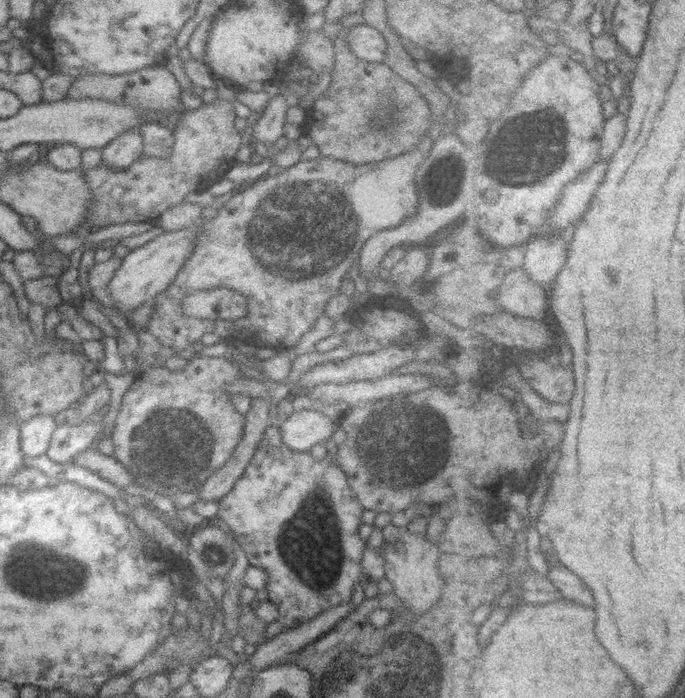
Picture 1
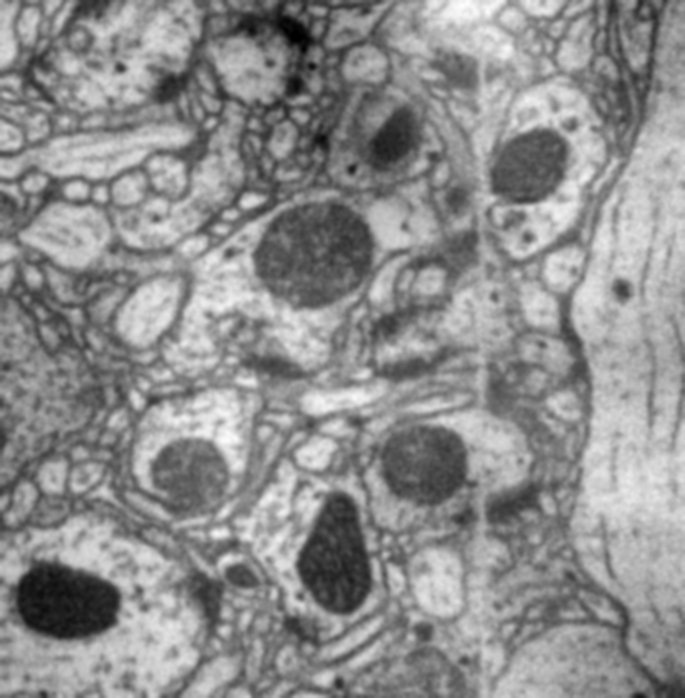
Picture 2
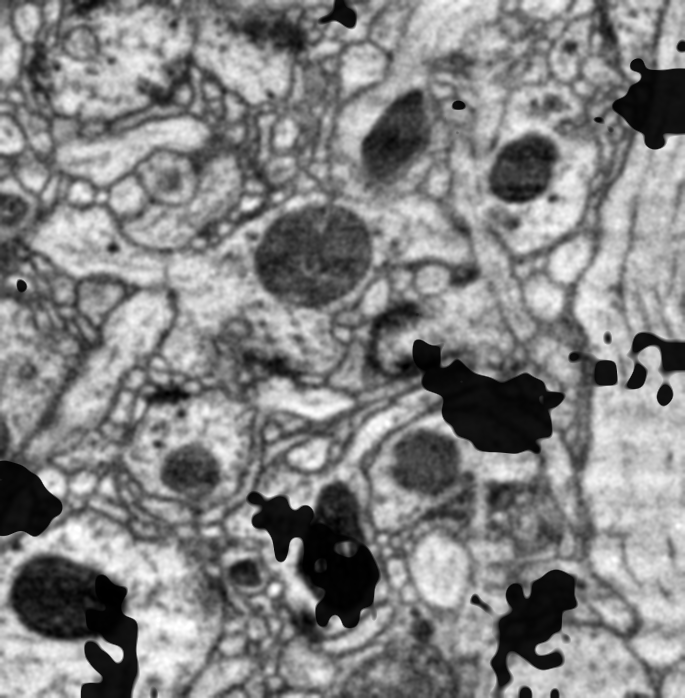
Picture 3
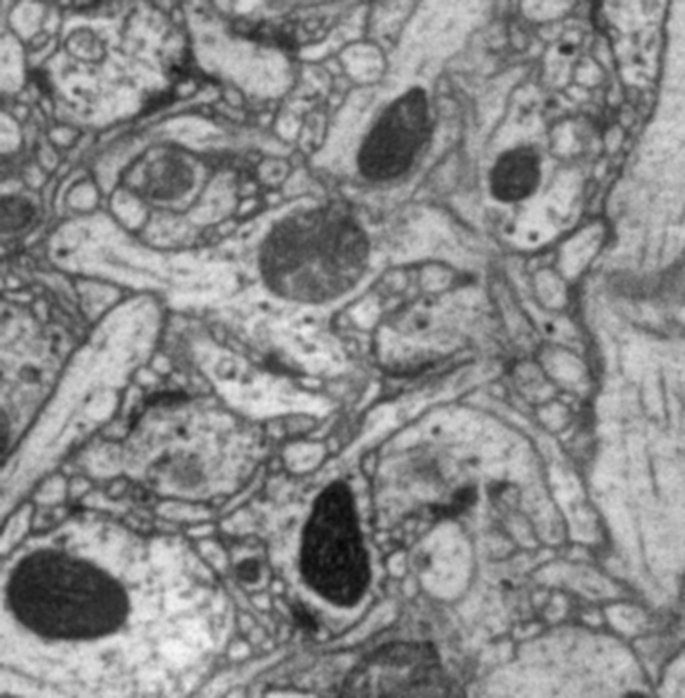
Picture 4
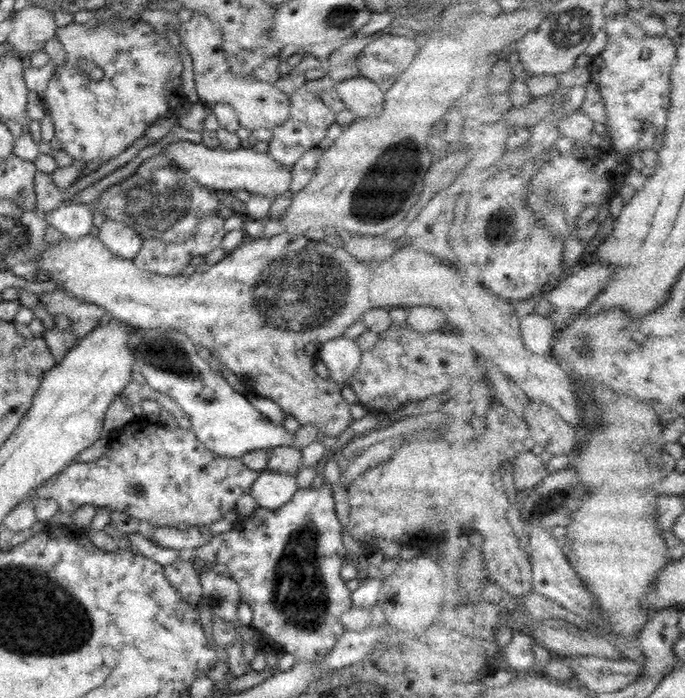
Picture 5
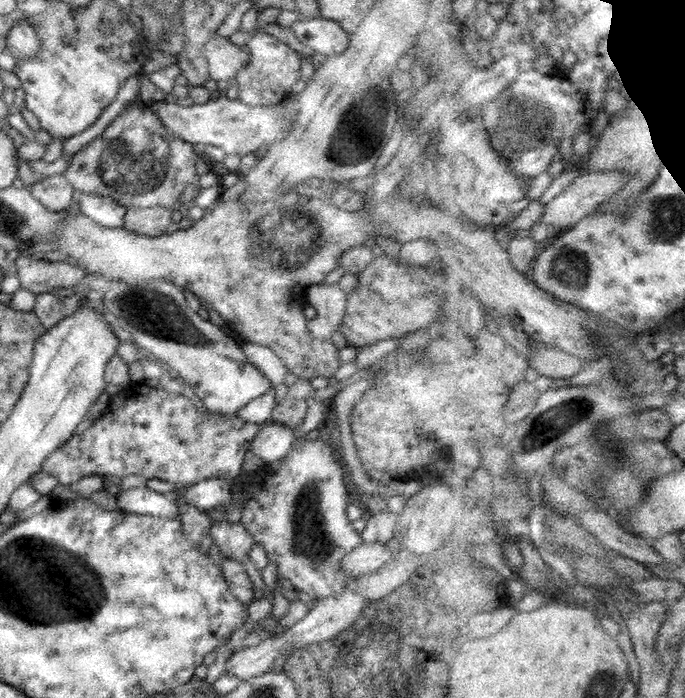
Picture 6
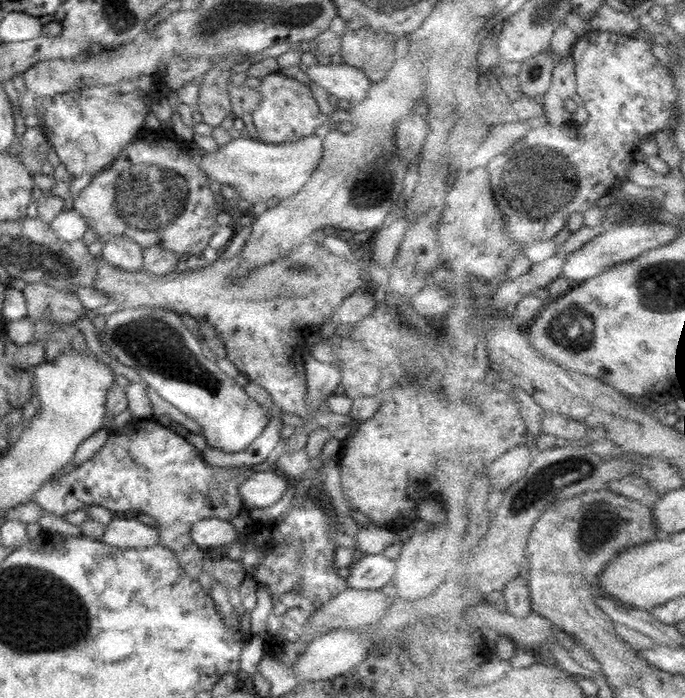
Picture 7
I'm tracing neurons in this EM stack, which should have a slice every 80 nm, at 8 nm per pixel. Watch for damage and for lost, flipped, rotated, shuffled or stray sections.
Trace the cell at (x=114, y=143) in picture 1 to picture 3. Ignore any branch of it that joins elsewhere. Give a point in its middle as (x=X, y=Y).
(x=127, y=199)

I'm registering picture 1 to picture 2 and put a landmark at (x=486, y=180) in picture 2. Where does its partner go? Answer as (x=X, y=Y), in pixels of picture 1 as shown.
(x=476, y=161)

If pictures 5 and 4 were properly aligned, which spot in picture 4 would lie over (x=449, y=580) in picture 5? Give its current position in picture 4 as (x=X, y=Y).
(x=481, y=535)

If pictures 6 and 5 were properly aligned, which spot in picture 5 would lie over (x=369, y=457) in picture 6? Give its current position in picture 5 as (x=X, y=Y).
(x=365, y=516)

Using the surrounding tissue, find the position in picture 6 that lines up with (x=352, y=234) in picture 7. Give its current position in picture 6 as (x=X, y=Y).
(x=341, y=186)

